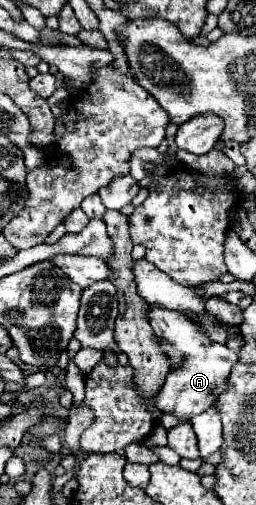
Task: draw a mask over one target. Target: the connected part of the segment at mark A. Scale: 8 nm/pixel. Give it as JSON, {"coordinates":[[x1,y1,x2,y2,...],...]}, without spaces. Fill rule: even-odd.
{"coordinates":[[149,305,147,319,157,337,163,337,173,347,185,351,183,365,179,369,169,371,155,405,159,407,161,413,171,413,179,419,191,419,193,415,205,411,205,407,209,407,209,403,213,403,217,395,225,391,225,379,229,379,229,371,237,363,237,353,225,345,213,343,193,321,185,319,183,315,177,315,177,311,169,311,159,305]]}

